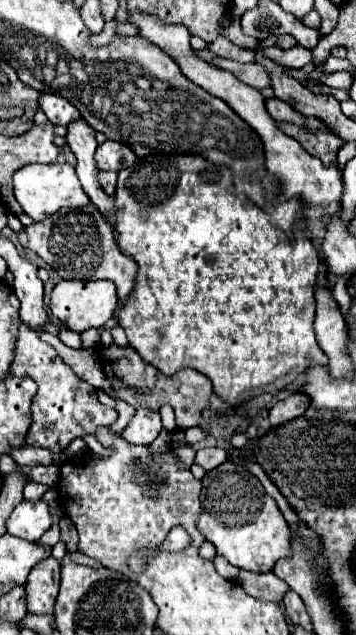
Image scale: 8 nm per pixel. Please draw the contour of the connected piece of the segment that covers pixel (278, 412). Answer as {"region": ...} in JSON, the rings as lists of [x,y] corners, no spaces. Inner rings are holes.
{"region":[[[295,392],[291,396],[287,396],[285,400],[279,400],[271,410],[269,410],[269,422],[271,426],[281,426],[289,420],[295,420],[299,416],[303,416],[303,412],[307,410],[309,400],[305,400],[305,396],[301,396],[301,392]]]}

